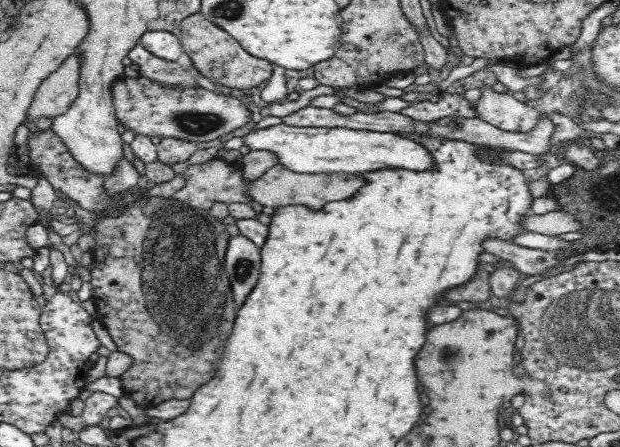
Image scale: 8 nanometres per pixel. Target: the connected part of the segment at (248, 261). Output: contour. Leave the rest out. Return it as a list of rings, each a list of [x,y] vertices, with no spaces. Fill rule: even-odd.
[[[241,234],[230,237],[224,256],[224,271],[229,277],[233,301],[241,306],[247,294],[253,292],[260,275],[259,245]]]

